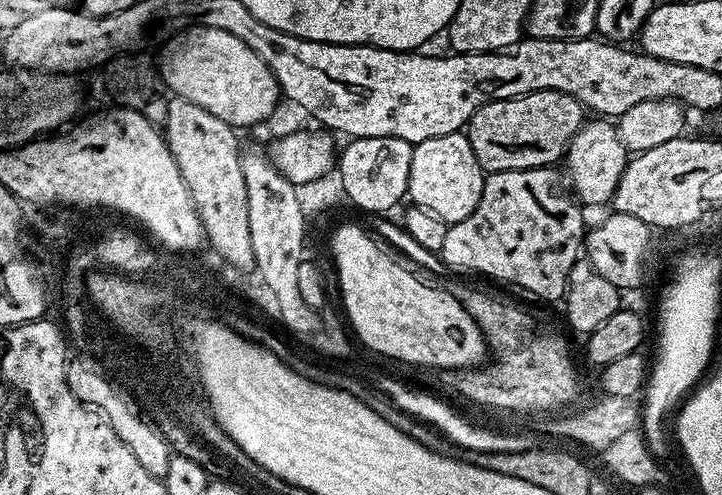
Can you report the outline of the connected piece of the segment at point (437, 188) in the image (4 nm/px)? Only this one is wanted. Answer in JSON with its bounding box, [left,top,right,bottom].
[407,131,485,225]

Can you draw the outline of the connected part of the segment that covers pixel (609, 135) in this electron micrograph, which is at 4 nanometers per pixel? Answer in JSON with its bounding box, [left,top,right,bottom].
[566,118,630,206]

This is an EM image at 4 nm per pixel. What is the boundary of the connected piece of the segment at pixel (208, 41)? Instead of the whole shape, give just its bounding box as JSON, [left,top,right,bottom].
[166,28,282,130]

